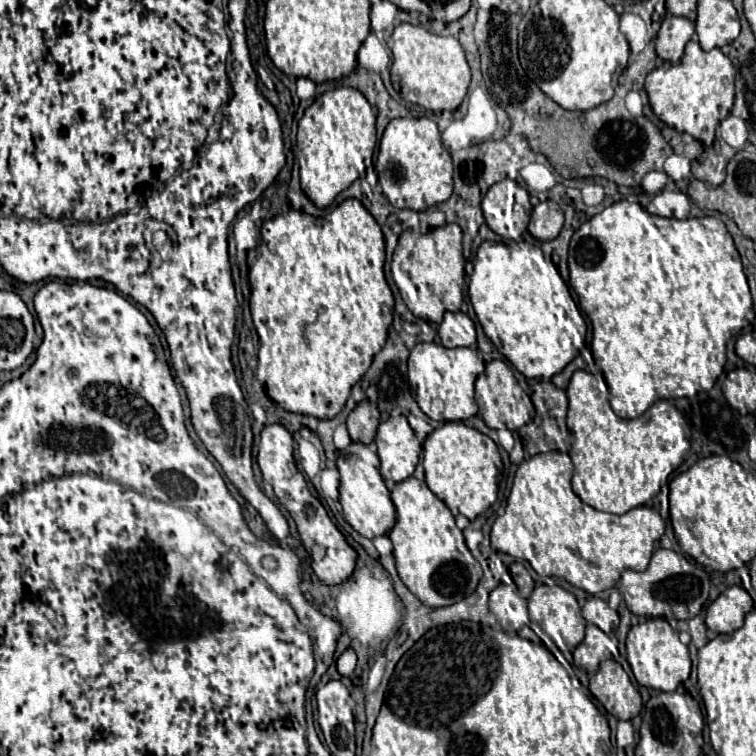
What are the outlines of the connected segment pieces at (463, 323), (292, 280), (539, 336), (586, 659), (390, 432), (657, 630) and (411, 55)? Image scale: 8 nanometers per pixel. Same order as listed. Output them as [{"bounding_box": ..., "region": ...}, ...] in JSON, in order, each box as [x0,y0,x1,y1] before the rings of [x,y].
[{"bounding_box":[438,312,476,348],"region":[[[446,312],[438,328],[438,336],[442,346],[446,348],[460,348],[460,346],[470,348],[476,344],[474,322],[464,312]]]},{"bounding_box":[248,200,394,420],"region":[[[346,200],[338,208],[334,208],[328,216],[324,218],[314,218],[304,212],[290,210],[288,214],[280,214],[272,220],[266,220],[262,230],[262,240],[260,244],[248,252],[248,266],[250,266],[250,310],[252,310],[252,320],[258,332],[260,340],[260,350],[258,350],[258,370],[256,378],[260,384],[264,384],[266,394],[282,406],[286,412],[296,412],[296,414],[306,414],[314,416],[318,420],[330,420],[334,418],[346,404],[352,386],[364,376],[364,372],[372,364],[372,356],[380,352],[384,346],[384,340],[388,338],[388,328],[392,324],[392,310],[394,310],[394,296],[392,290],[384,278],[384,234],[378,226],[378,222],[372,218],[372,214],[362,206],[360,200]]]},{"bounding_box":[468,241,593,380],"region":[[[525,241],[482,242],[474,258],[474,274],[468,281],[468,296],[486,336],[526,378],[550,380],[578,356],[578,352],[586,344],[585,340],[587,343],[592,341],[593,331],[590,321],[585,316],[587,331],[584,339],[580,328],[584,328],[582,325],[585,325],[585,321],[576,302],[570,296],[566,281],[557,267],[544,258],[540,246],[536,244]]]},{"bounding_box":[574,624,619,676],"region":[[[588,624],[586,638],[574,650],[574,666],[586,670],[592,676],[598,672],[598,666],[602,660],[619,660],[619,657],[617,642],[602,632],[598,626]]]},{"bounding_box":[374,416,422,482],"region":[[[394,416],[382,422],[374,442],[378,446],[380,474],[384,480],[402,482],[414,474],[422,444],[404,416]]]},{"bounding_box":[626,618,691,692],"region":[[[662,618],[646,620],[644,624],[632,626],[626,638],[626,658],[634,672],[634,678],[640,686],[654,688],[660,692],[674,692],[678,684],[688,680],[691,672],[691,659],[688,646],[684,646],[678,638],[678,632]]]},{"bounding_box":[388,24,472,114],"region":[[[400,24],[392,32],[388,46],[394,56],[394,64],[390,70],[392,84],[396,92],[402,96],[402,100],[418,104],[436,114],[444,110],[456,112],[460,108],[472,76],[464,50],[456,38],[432,34],[422,26]]]}]

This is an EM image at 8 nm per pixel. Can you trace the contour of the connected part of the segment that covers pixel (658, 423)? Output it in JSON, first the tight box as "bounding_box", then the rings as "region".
{"bounding_box":[566,372,691,514],"region":[[[574,372],[570,378],[570,386],[566,388],[568,394],[568,406],[566,424],[572,432],[572,448],[570,458],[574,462],[574,476],[572,476],[572,488],[578,494],[578,498],[602,512],[610,514],[624,514],[636,506],[646,504],[650,498],[654,498],[663,484],[668,482],[670,474],[684,462],[689,454],[691,445],[686,436],[686,417],[672,402],[668,400],[656,400],[648,412],[644,412],[640,418],[634,420],[622,420],[618,418],[606,396],[609,396],[608,386],[602,374],[588,374],[588,372]]]}

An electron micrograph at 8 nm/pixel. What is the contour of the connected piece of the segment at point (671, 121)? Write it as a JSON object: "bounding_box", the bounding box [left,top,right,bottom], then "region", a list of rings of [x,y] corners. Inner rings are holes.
{"bounding_box":[646,40,734,146],"region":[[[690,40],[678,64],[664,64],[646,76],[650,108],[666,126],[688,132],[704,146],[712,146],[718,124],[730,114],[734,104],[734,74],[730,58],[718,48],[704,52],[698,42]]]}

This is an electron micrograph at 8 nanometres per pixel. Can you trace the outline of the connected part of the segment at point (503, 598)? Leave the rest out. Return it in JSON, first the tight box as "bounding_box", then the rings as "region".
{"bounding_box":[490,584,530,634],"region":[[[500,584],[490,592],[490,612],[508,634],[530,624],[528,602],[518,594],[515,584]]]}

